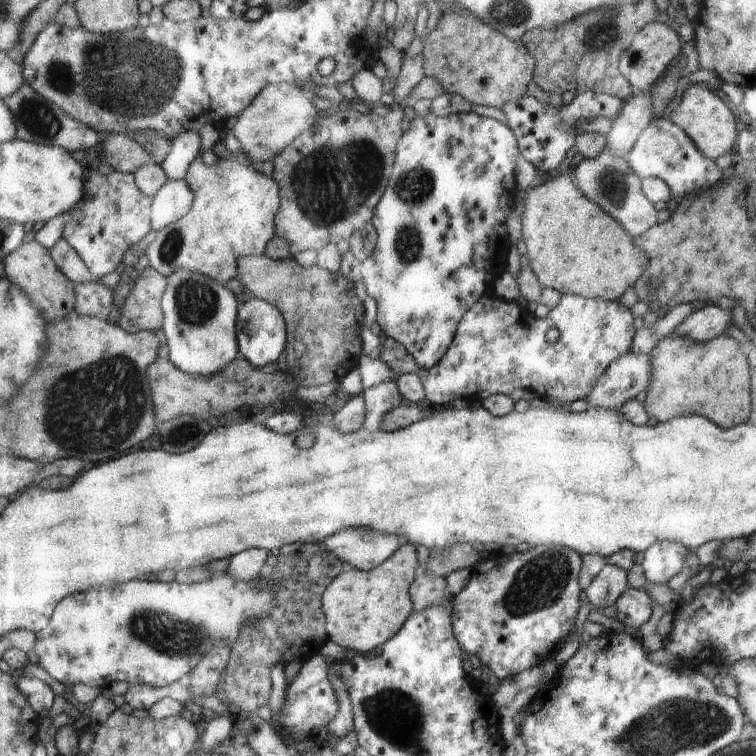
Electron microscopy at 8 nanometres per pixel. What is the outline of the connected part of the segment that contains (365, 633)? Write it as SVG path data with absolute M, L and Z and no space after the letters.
M412 543L401 546L394 555L379 567L360 574L356 570L348 570L340 574L340 580L328 588L328 596L323 596L323 611L328 612L328 636L332 642L345 647L351 653L370 654L370 650L378 648L390 636L402 628L406 618L415 610L408 594L408 586L415 580L416 550Z

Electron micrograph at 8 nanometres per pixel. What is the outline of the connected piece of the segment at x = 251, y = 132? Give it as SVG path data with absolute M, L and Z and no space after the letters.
M272 83L264 87L254 102L237 118L231 132L240 141L248 159L262 162L278 156L278 152L286 150L304 131L314 127L316 116L318 110L296 84Z

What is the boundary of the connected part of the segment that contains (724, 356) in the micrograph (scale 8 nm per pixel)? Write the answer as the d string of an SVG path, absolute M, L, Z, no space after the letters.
M672 334L661 338L650 352L651 382L646 393L646 411L658 422L670 420L682 414L700 414L708 416L708 420L716 420L716 424L724 424L724 428L732 428L740 422L746 422L750 416L750 372L746 356L742 354L742 345L727 334L715 339L695 341L682 335Z

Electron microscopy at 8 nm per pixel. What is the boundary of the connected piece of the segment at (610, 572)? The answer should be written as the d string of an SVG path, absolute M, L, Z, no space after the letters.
M606 562L604 568L594 577L591 585L584 591L594 608L608 608L615 604L620 595L629 587L627 571Z

